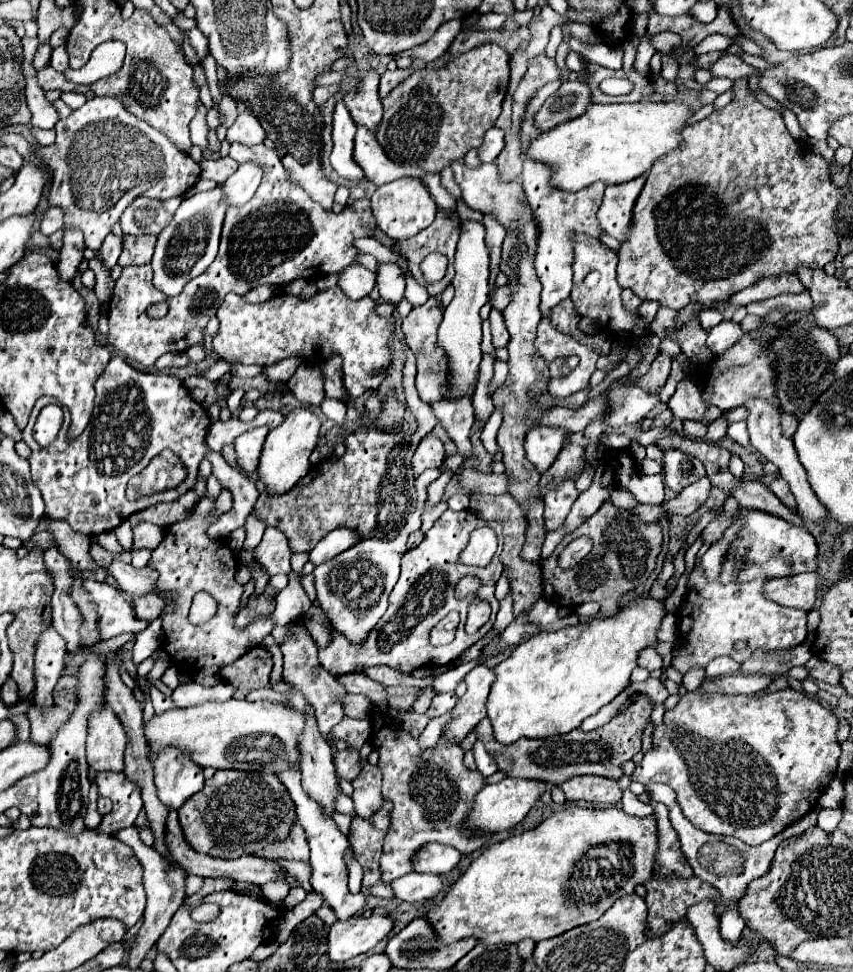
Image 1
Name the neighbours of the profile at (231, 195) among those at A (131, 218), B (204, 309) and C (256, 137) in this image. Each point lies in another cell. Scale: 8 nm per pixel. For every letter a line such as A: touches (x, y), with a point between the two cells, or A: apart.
A: apart
B: touches (258, 185)
C: apart

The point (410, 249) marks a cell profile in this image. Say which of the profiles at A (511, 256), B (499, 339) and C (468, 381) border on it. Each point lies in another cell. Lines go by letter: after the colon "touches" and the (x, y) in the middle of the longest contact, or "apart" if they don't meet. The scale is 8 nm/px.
A: apart
B: apart
C: touches (454, 256)

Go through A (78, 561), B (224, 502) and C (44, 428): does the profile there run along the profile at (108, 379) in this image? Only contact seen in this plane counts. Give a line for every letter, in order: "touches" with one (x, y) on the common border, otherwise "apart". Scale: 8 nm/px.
A: touches (69, 525)
B: touches (232, 501)
C: touches (34, 425)

